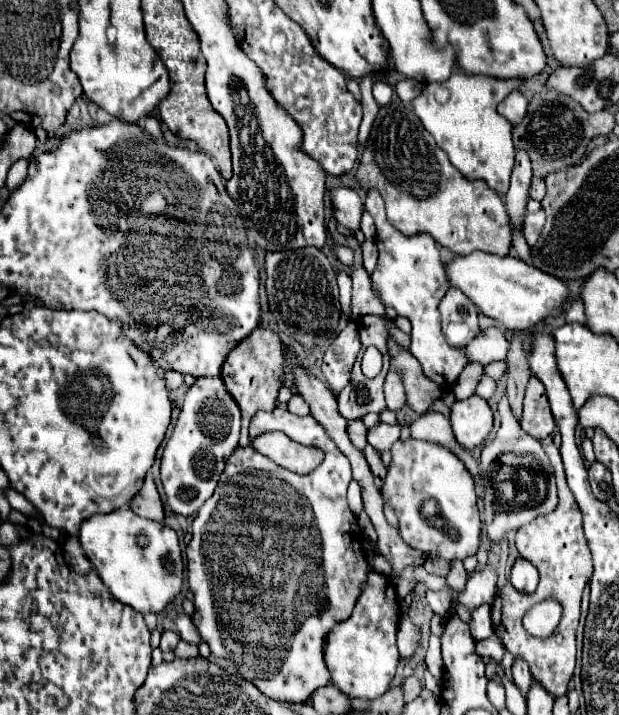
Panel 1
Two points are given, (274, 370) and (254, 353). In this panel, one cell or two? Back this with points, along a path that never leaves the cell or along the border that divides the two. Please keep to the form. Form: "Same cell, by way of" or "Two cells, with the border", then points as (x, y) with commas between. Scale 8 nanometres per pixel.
Same cell, by way of (266, 360)

